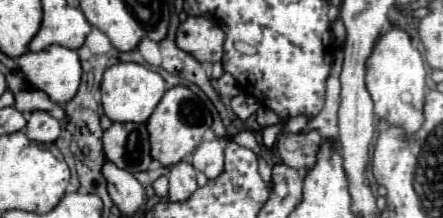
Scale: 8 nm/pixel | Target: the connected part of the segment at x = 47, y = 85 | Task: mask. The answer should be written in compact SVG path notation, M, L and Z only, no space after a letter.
M53 44L41 52L25 52L17 58L17 66L19 72L25 76L27 84L35 90L41 90L49 96L49 100L53 102L69 102L81 82L81 64L79 64L79 56L77 50L69 50L65 46Z

